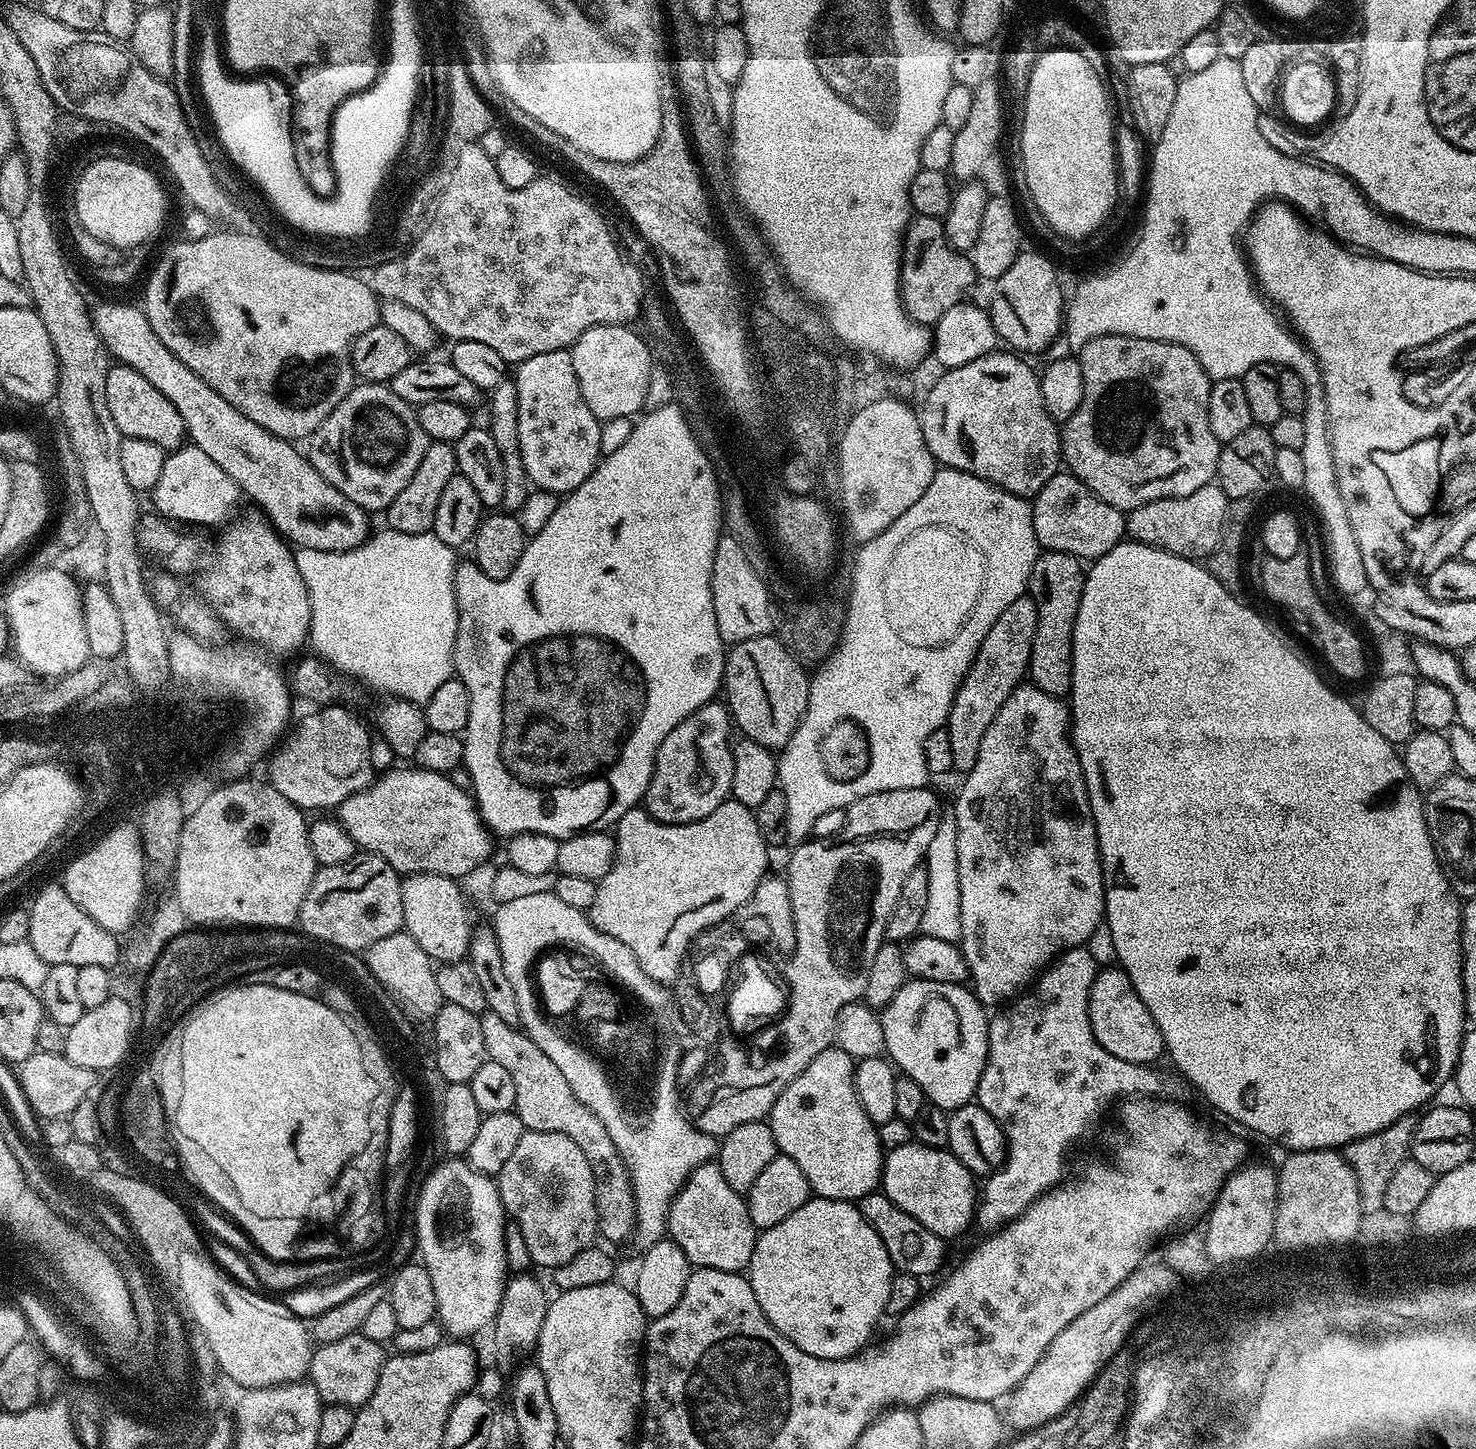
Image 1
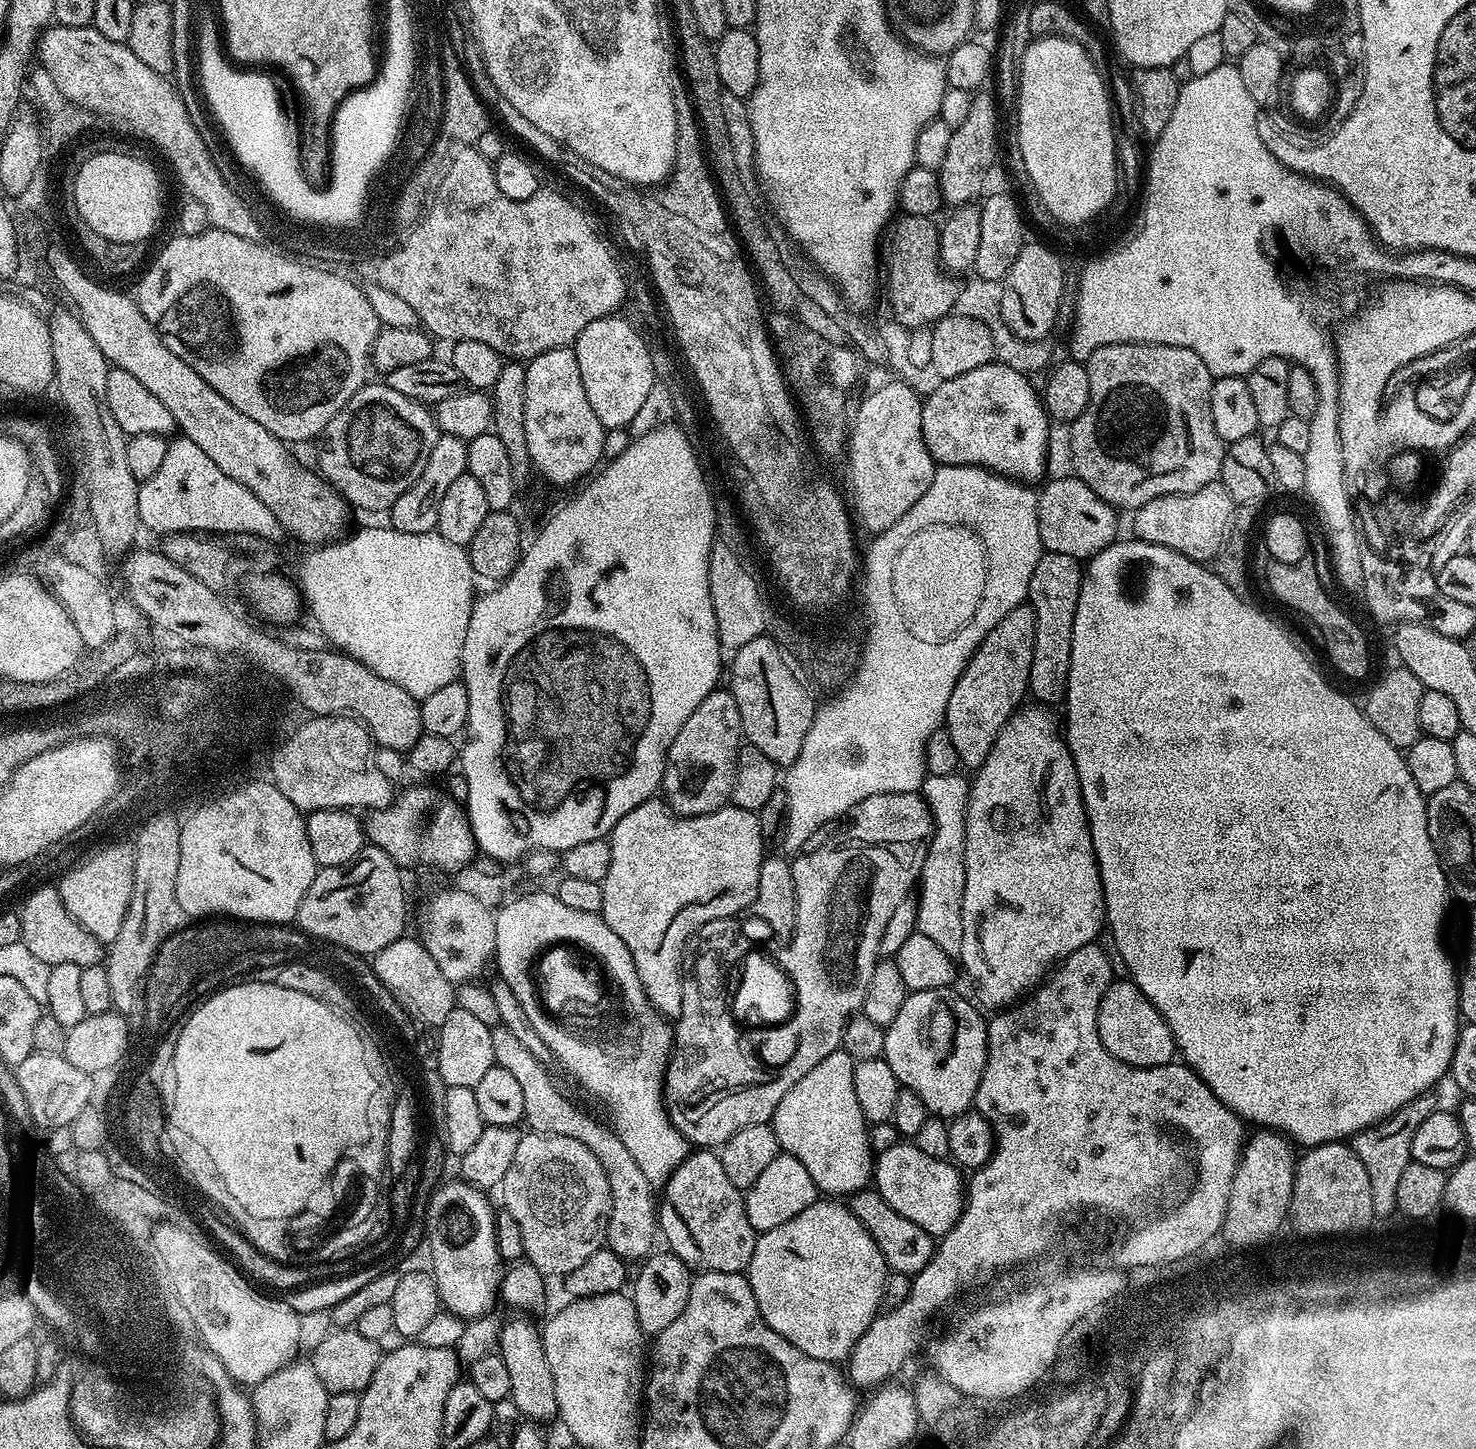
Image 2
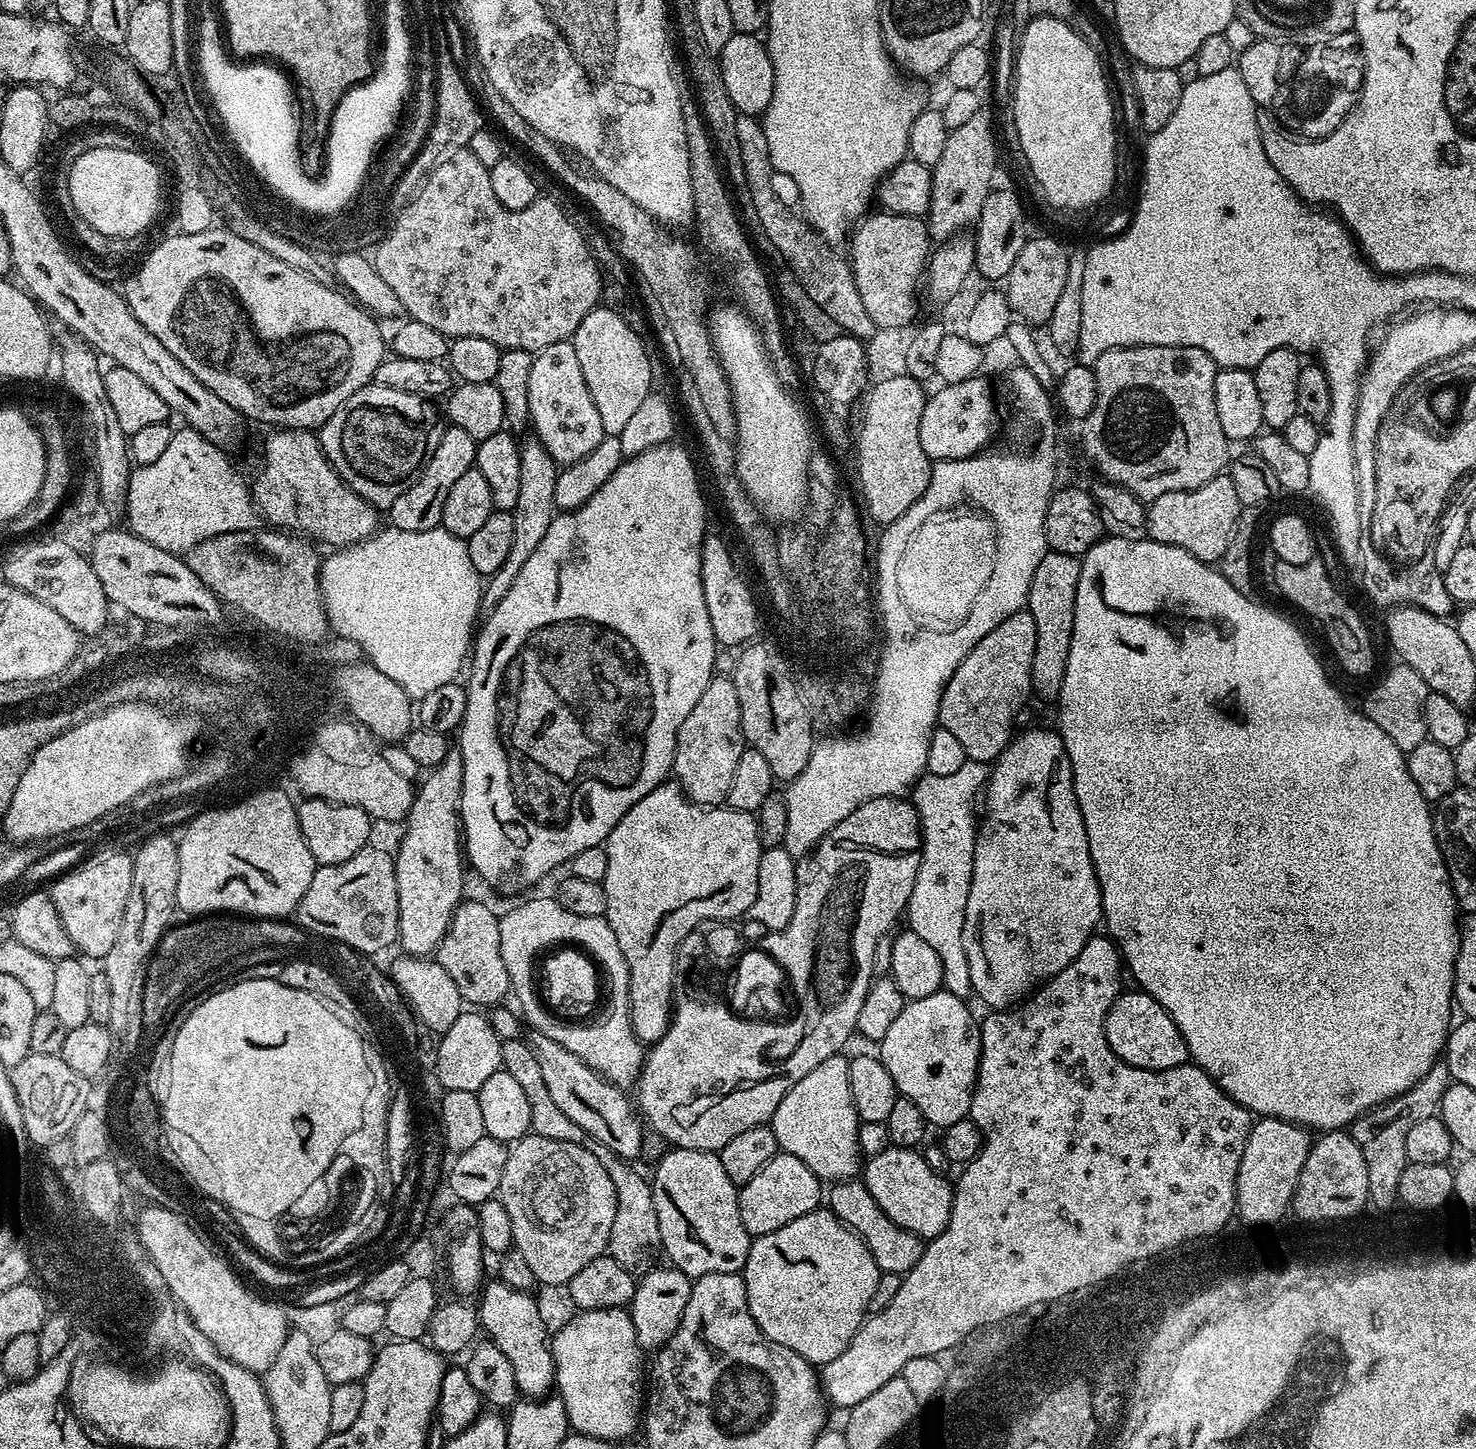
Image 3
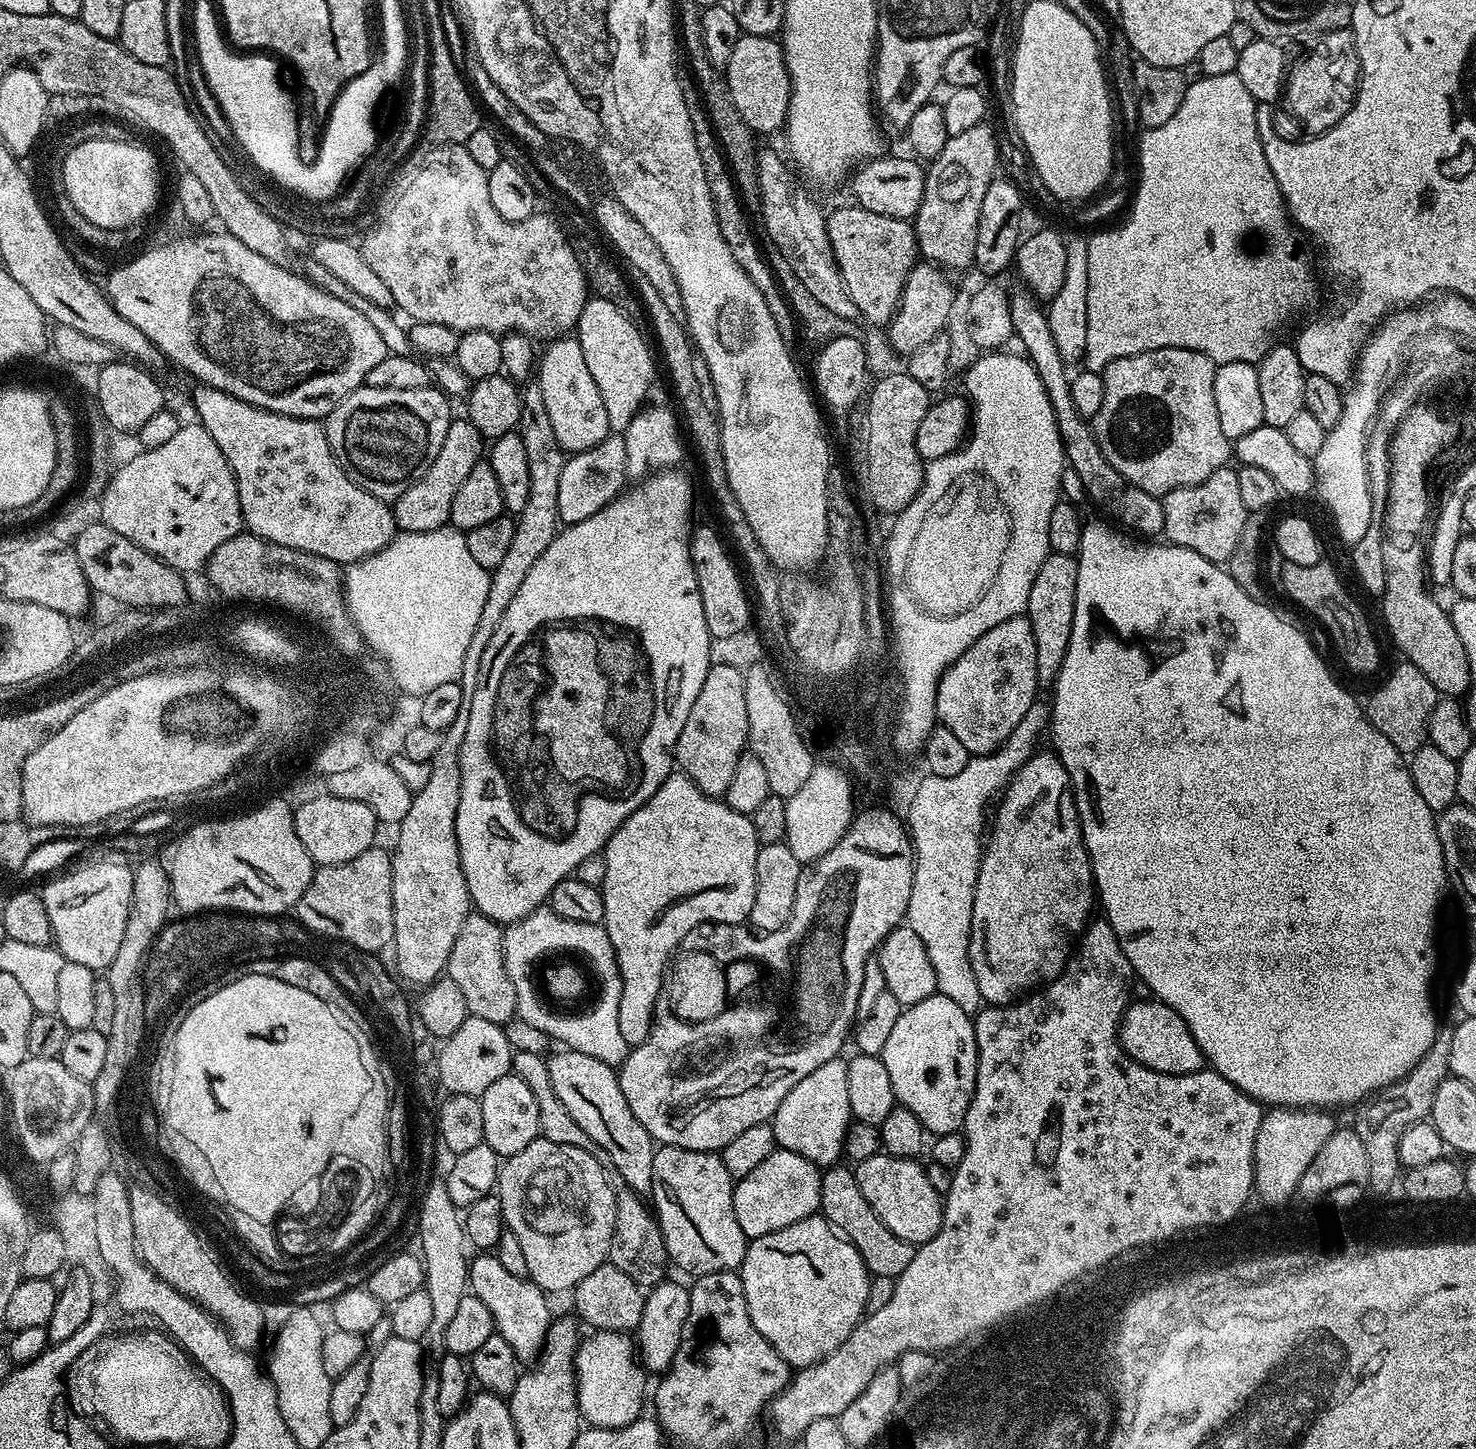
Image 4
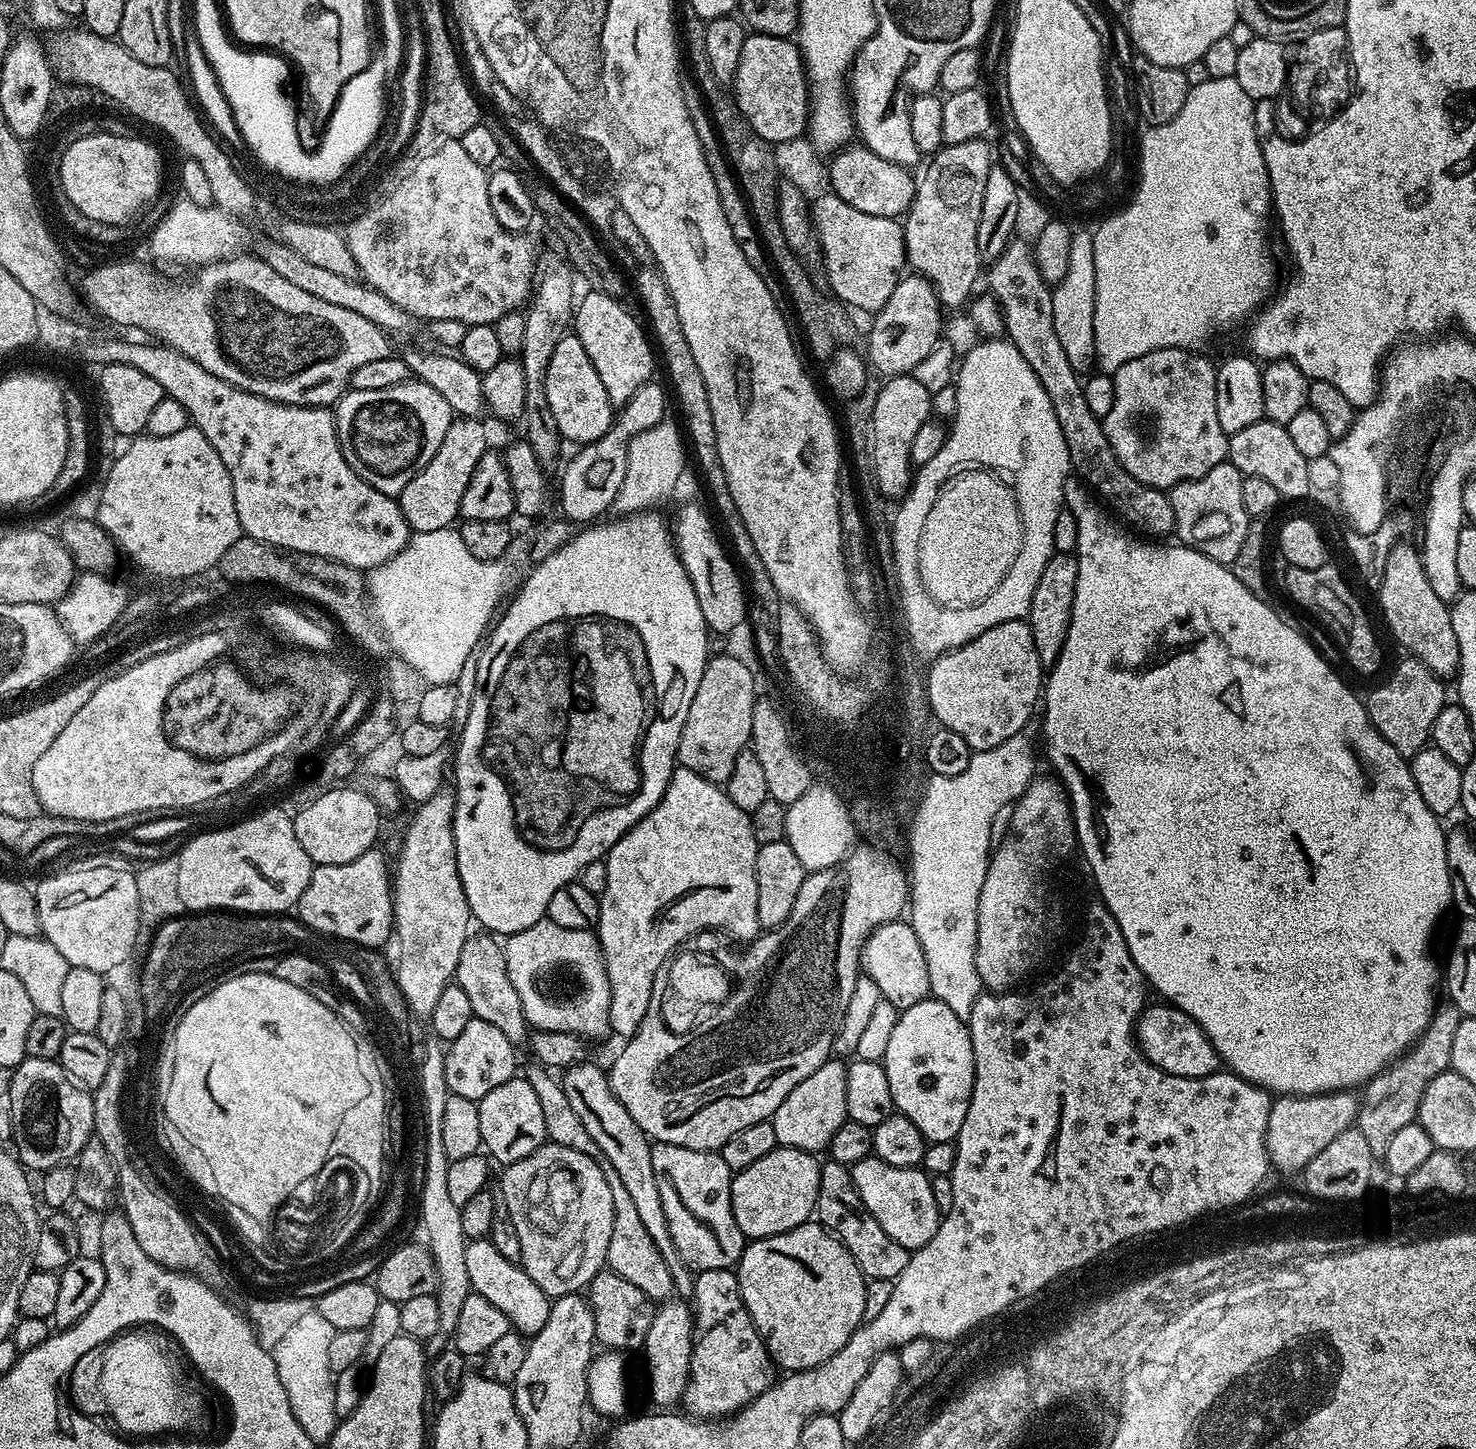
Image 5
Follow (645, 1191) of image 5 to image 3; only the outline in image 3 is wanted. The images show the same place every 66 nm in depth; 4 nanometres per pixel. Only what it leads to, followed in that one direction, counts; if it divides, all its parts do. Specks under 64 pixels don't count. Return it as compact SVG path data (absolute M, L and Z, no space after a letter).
M535 1030L523 1033L524 1043L530 1046L530 1054L534 1054L534 1062L538 1062L538 1070L542 1070L542 1079L546 1082L546 1090L550 1090L550 1098L558 1105L558 1110L582 1126L582 1130L590 1138L598 1138L602 1146L610 1146L614 1154L624 1160L635 1161L642 1150L643 1125L630 1102L627 1093L615 1084L599 1076L578 1054L570 1054L566 1046L558 1046L554 1038L546 1038L546 1034Z

